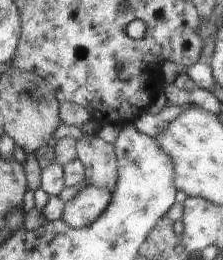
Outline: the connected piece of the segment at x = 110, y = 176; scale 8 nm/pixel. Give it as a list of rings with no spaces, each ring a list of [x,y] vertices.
[[[94,134],[84,135],[79,140],[77,153],[87,168],[89,185],[107,186],[109,189],[117,190],[121,176],[114,144]]]

